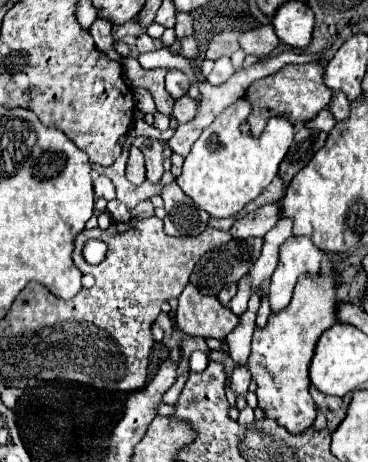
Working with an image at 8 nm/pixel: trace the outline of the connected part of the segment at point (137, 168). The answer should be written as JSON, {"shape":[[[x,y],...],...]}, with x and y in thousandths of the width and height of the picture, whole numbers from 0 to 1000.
{"shape":[[[356,316],[351,346],[345,346],[345,390],[361,398],[394,394],[394,364],[389,364],[389,333],[378,320]]]}

